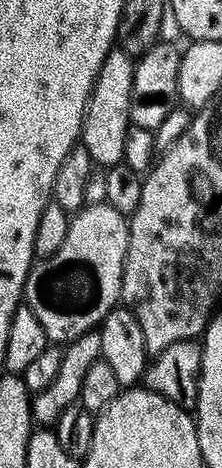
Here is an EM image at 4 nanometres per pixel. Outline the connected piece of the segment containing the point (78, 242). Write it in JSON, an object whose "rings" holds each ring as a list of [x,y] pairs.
{"rings":[[[85,205],[79,214],[72,218],[66,232],[62,248],[54,256],[33,261],[24,285],[23,301],[38,316],[42,328],[46,328],[49,343],[67,344],[78,336],[91,334],[99,327],[101,320],[121,301],[122,272],[128,251],[128,218],[110,205]]]}

